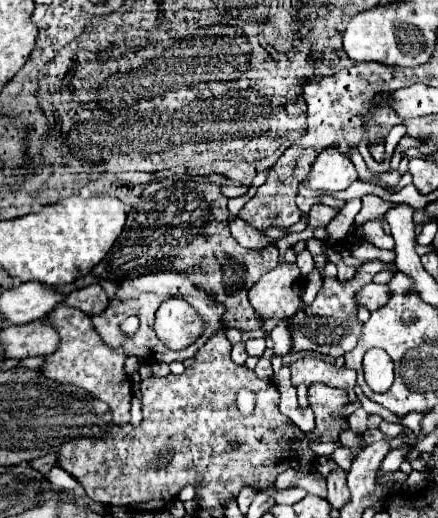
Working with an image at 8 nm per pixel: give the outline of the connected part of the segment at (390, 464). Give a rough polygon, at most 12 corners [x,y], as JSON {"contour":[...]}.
{"contour":[[407,448],[391,450],[379,472],[399,470]]}

